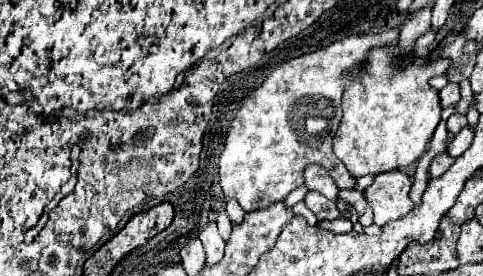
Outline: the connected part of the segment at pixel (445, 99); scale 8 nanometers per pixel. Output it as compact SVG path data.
M447 84L443 90L439 90L439 104L441 108L447 108L447 106L453 106L459 102L459 86L457 84Z

